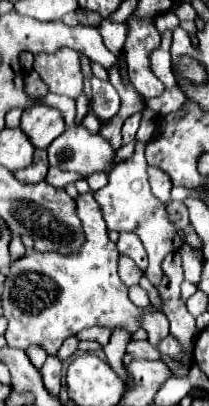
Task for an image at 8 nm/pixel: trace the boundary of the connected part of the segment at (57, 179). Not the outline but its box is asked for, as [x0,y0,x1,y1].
[45,168,81,188]

